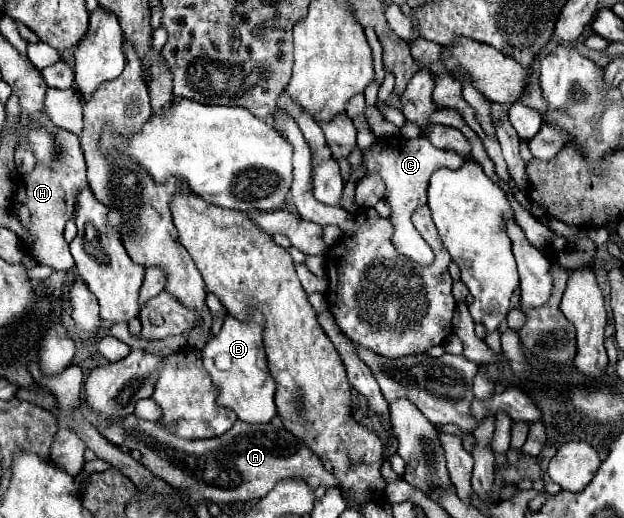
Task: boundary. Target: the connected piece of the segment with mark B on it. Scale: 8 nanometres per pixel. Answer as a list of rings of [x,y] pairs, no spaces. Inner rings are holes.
[[[253,312],[247,320],[225,316],[223,328],[203,348],[203,366],[211,374],[219,388],[219,404],[231,408],[239,420],[249,424],[265,424],[275,414],[275,382],[267,370],[267,358],[263,348],[265,320],[261,312]]]

